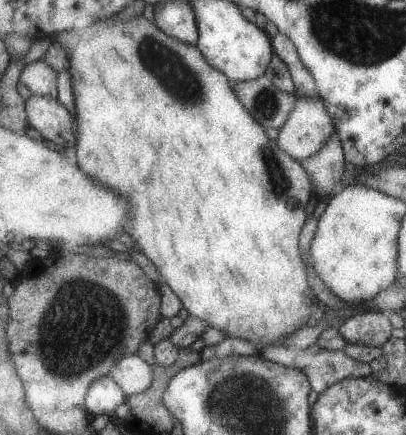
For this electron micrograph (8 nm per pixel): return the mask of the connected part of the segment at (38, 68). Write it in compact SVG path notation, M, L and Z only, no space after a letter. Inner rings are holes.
M36 60L26 66L21 81L26 83L34 94L60 97L58 85L60 72L48 60Z

